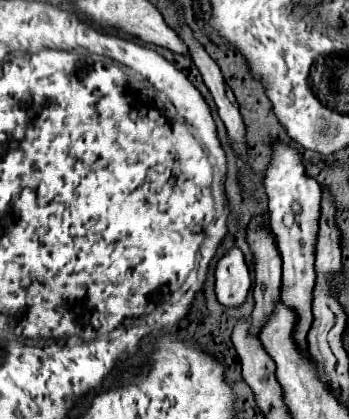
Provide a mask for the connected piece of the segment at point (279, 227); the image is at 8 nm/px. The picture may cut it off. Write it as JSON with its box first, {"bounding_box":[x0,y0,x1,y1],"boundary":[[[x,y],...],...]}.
{"bounding_box":[266,143,322,351],"boundary":[[[274,143],[272,145],[272,163],[266,171],[266,195],[268,195],[268,207],[270,207],[270,219],[272,219],[272,231],[276,233],[278,249],[284,261],[284,273],[282,273],[282,301],[284,305],[296,315],[296,331],[292,333],[296,345],[300,351],[308,351],[306,335],[312,325],[312,291],[316,283],[316,271],[314,271],[314,249],[316,249],[316,233],[318,233],[318,219],[320,219],[320,197],[322,189],[320,185],[306,175],[300,155],[296,149]]]}

